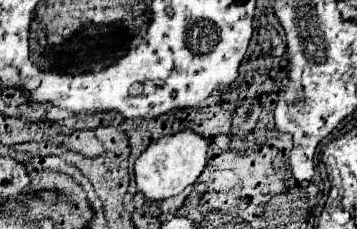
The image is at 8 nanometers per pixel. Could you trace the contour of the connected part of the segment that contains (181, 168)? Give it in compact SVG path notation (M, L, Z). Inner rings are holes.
M182 130L152 142L138 156L134 164L138 192L144 192L148 200L156 200L156 202L180 194L186 186L192 186L198 180L198 176L204 172L208 164L208 146L210 142L204 136L196 134L194 130Z

